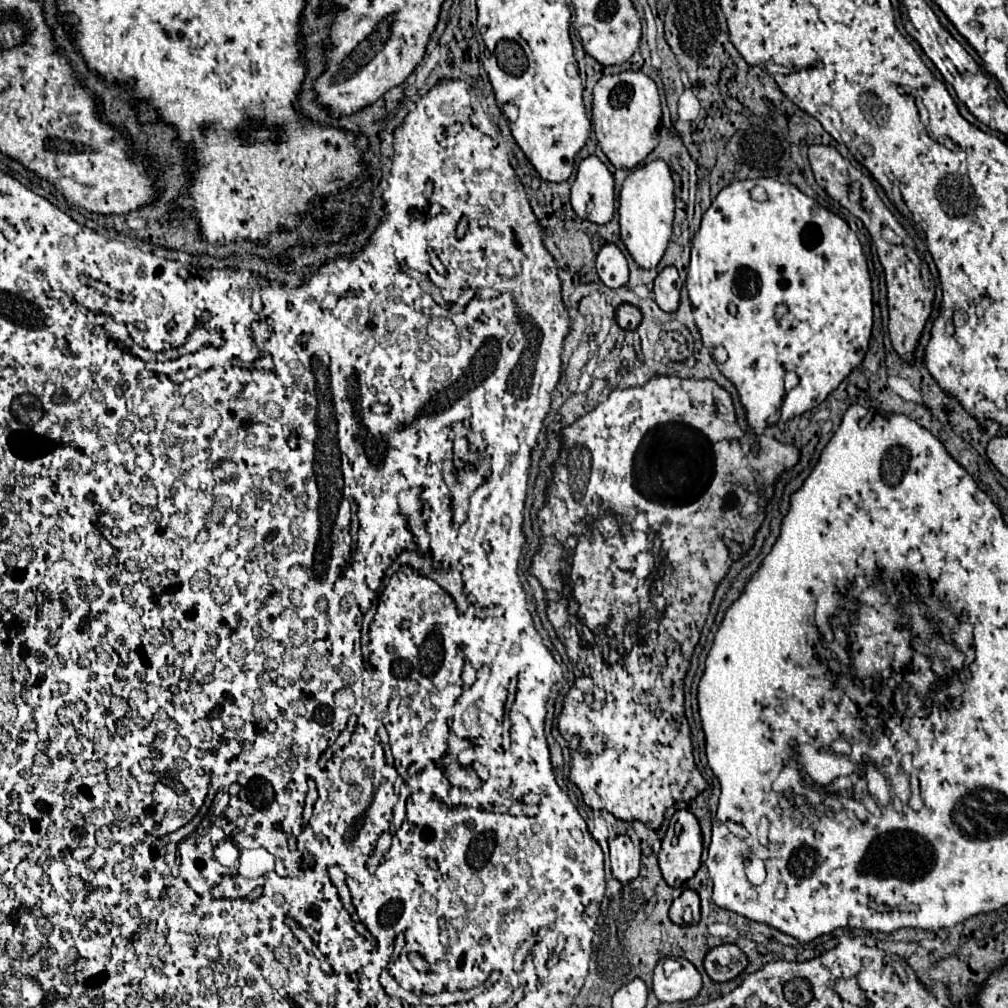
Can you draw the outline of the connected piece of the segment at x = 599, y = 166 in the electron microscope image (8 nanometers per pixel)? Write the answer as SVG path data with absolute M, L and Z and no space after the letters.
M586 156L572 184L574 212L594 224L608 224L614 216L614 178L596 156Z

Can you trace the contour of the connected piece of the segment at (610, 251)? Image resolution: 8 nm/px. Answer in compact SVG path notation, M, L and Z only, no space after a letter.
M604 244L596 256L596 270L608 288L620 288L628 282L628 262L616 244Z

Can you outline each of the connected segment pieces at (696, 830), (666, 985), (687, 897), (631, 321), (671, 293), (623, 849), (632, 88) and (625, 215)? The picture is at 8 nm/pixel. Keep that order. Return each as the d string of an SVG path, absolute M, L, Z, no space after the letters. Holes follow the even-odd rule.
M687 809L677 810L672 816L668 832L661 842L658 853L658 864L668 886L678 888L690 880L700 868L702 854L702 832L696 816ZM676 823L682 824L682 834L678 844L672 844Z
M684 960L684 966L670 976L664 974L662 962L658 962L654 970L654 994L662 1002L686 1002L700 994L702 990L702 976L694 968L694 964Z
M684 890L676 900L674 900L674 904L672 904L672 908L670 908L670 920L674 922L674 924L680 924L680 926L684 926L684 920L682 920L682 914L684 914L684 910L686 908L692 908L692 912L694 912L694 920L692 920L692 924L696 924L698 920L700 920L700 898L698 898L698 894L694 892L694 890Z
M622 304L616 310L616 322L624 330L636 330L640 326L640 322L642 322L642 314L640 314L640 310L636 306Z
M666 266L654 280L654 300L664 312L676 312L680 300L680 278L674 266Z
M616 836L610 840L610 862L612 874L620 882L634 880L640 872L640 852L628 836Z
M624 70L612 76L602 76L594 86L592 126L600 148L616 168L638 166L656 146L660 130L660 94L656 82L642 72Z
M652 160L624 180L620 190L620 236L640 268L656 268L660 258L666 252L672 222L674 222L674 180L672 170L664 160Z

